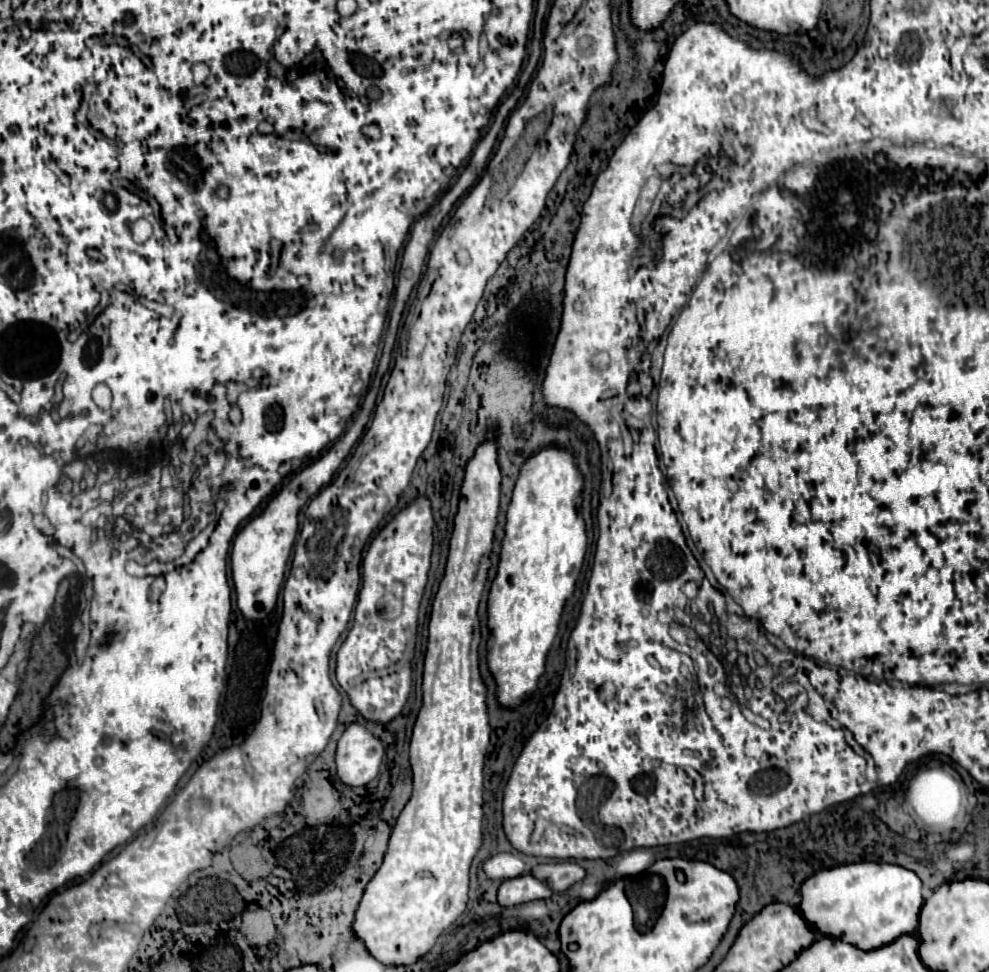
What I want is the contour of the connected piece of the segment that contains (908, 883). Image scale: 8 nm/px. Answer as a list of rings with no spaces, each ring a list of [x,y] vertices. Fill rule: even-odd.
[[[852,863],[820,871],[804,881],[800,911],[818,933],[838,937],[860,949],[878,949],[918,929],[922,883],[910,869],[890,863]]]

